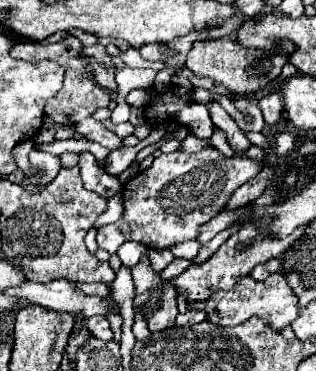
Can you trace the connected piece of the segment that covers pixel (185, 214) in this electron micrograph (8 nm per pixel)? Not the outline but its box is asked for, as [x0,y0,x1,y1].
[97,144,263,254]

